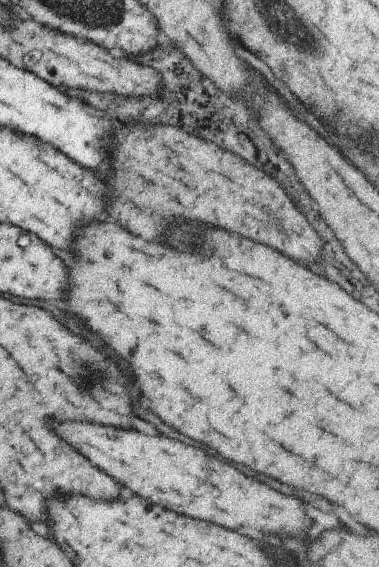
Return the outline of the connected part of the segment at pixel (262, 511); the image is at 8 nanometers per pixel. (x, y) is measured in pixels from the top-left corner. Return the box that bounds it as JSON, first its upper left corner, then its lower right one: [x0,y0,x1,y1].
[52,421,310,535]

